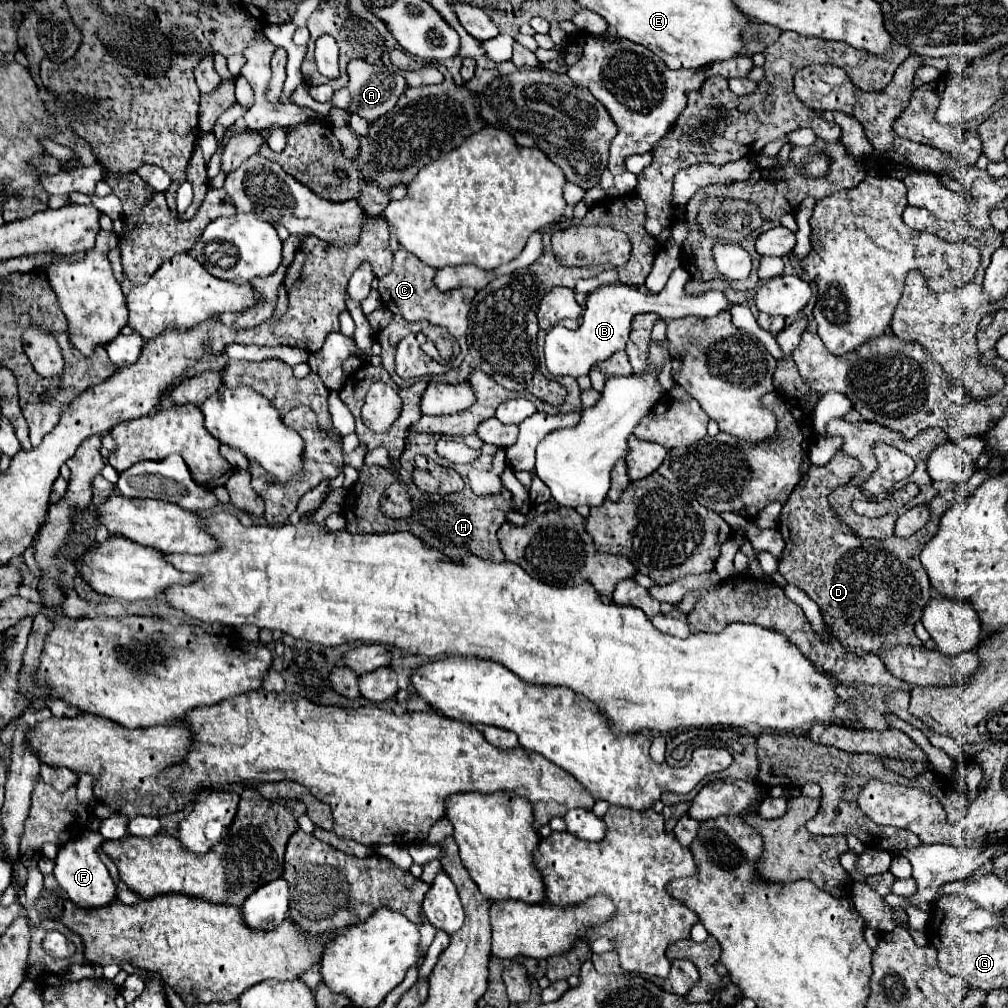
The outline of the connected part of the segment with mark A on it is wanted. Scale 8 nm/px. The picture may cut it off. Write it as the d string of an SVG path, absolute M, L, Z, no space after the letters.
M354 59L348 63L348 91L350 91L350 109L332 109L330 111L330 119L336 127L340 125L348 125L350 123L350 113L358 113L362 119L366 119L368 123L378 121L382 115L386 115L390 109L394 109L394 105L398 103L398 97L404 93L406 89L406 81L400 73L368 73L368 67L358 65L358 61L362 59Z

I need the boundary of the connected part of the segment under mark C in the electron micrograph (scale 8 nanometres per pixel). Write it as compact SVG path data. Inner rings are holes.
M398 247L394 253L392 271L386 277L378 279L378 291L382 293L382 305L388 311L402 315L406 319L426 319L432 325L446 327L450 331L450 335L454 339L458 339L458 343L462 345L462 355L464 355L464 335L466 335L466 327L468 327L466 315L468 315L470 303L472 303L472 297L476 295L476 291L472 287L438 291L436 285L428 283L428 271L436 271L436 269L430 265L424 265L422 261L418 261L418 257L414 257L406 249Z

